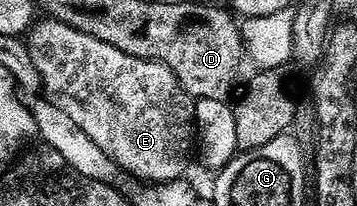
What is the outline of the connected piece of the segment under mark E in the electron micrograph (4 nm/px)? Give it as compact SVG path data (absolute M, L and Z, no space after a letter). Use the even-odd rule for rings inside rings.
M48 16L42 20L32 25L25 41L43 81L44 98L65 112L102 152L110 154L118 166L135 178L151 184L182 179L187 174L196 141L195 103L183 90L177 76L161 62L131 56L113 44L94 39Z

